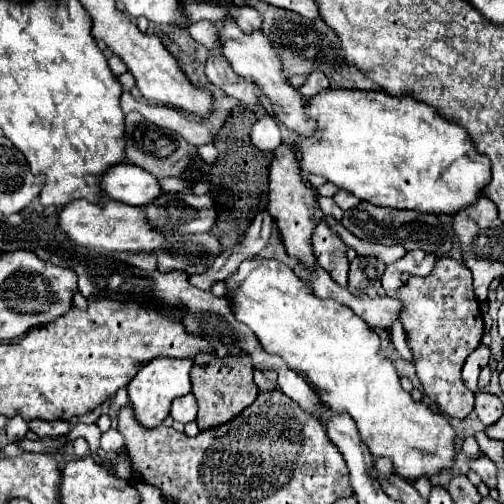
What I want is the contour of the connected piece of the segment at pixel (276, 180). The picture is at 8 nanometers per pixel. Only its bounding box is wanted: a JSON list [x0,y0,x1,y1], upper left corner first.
[267,145,323,265]

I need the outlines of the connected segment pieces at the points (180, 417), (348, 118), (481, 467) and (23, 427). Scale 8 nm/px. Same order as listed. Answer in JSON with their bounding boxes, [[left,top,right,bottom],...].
[[169,393,197,423],[295,89,489,213],[471,455,497,487],[7,417,29,441]]

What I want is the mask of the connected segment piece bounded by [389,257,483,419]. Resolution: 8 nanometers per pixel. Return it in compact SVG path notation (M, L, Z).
M437 257L433 271L429 277L417 277L411 275L395 293L389 293L393 299L401 301L401 325L405 329L405 341L413 353L413 363L417 369L417 377L425 389L425 393L449 415L465 419L473 411L475 395L463 385L461 381L461 367L467 359L467 355L481 343L483 335L483 313L479 307L479 301L473 291L473 275L471 271L449 257Z

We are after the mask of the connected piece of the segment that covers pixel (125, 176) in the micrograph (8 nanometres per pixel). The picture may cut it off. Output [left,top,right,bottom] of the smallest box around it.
[101,163,161,207]

